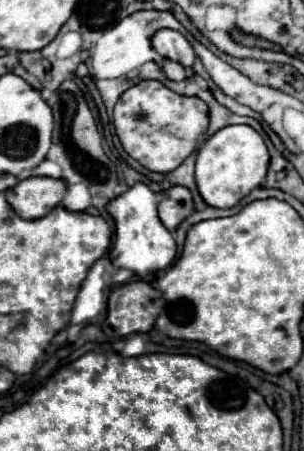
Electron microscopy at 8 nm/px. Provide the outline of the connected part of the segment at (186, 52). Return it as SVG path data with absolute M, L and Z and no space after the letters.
M168 28L158 30L152 36L152 48L168 60L180 62L184 68L190 68L196 60L196 54L194 54L190 42L176 30L168 30Z

